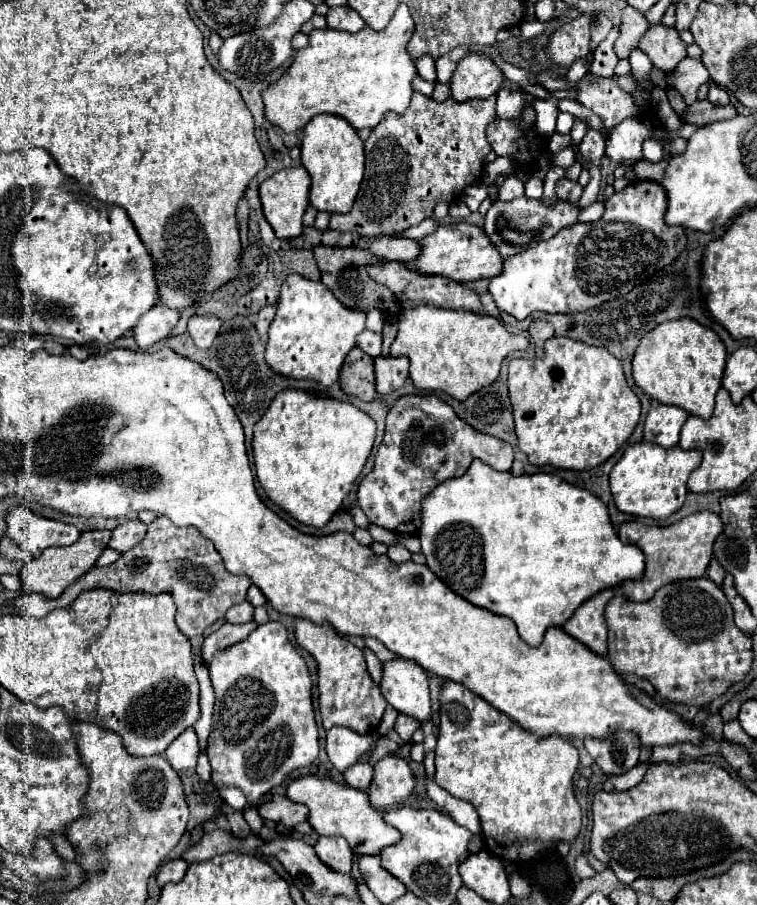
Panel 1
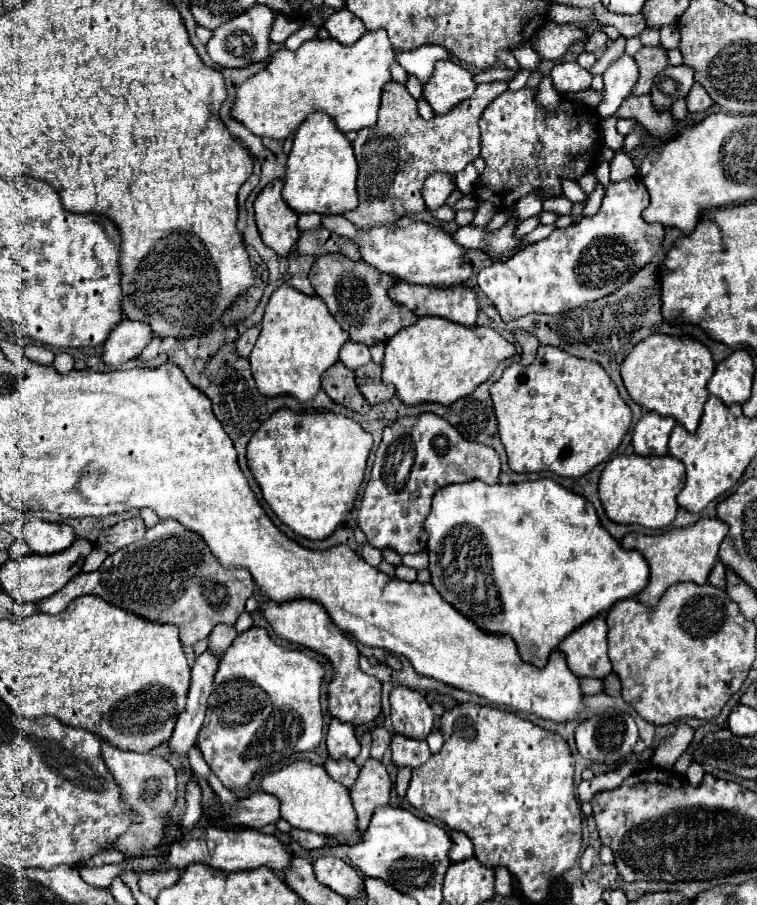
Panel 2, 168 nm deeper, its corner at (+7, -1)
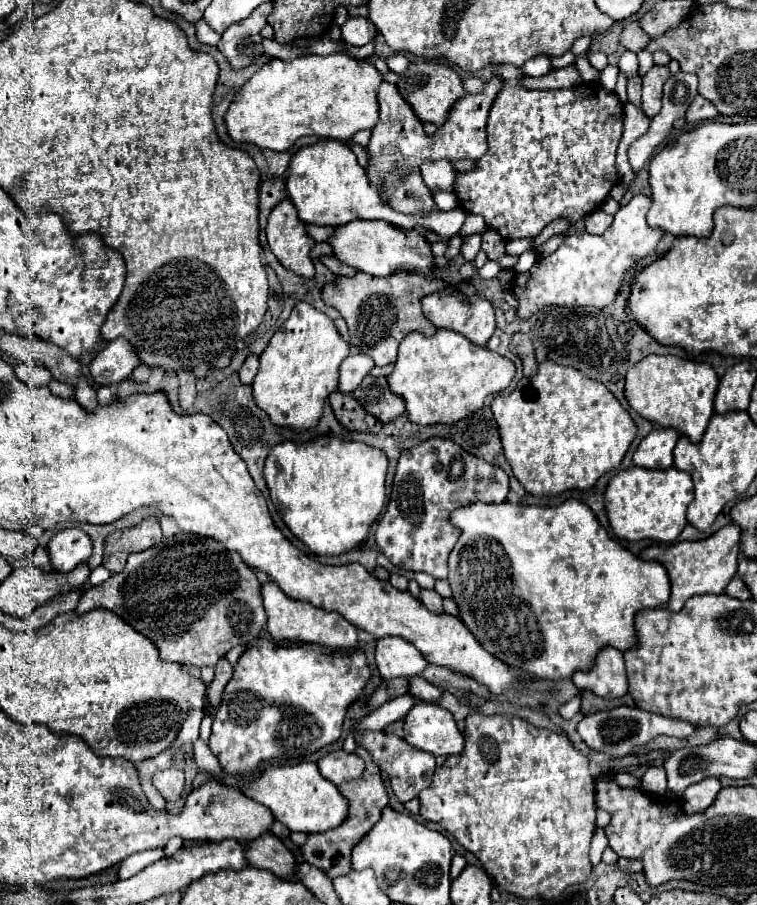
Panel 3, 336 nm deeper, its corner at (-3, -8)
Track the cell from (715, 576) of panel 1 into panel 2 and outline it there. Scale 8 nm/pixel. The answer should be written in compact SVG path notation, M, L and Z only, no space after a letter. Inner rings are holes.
M718 562L718 564L712 568L708 580L710 580L710 584L716 586L716 588L724 588L724 586L726 586L726 568L724 568L722 562Z

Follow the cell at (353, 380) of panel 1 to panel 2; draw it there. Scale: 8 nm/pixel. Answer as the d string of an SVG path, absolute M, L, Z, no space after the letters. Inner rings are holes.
M336 362L322 376L322 390L340 406L346 406L358 414L368 414L370 406L364 402L364 396L356 390L354 372L344 368L342 362Z

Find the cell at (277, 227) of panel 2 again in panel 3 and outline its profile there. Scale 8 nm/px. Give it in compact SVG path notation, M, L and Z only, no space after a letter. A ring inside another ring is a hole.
M282 199L270 211L266 237L272 253L286 269L308 279L314 277L314 265L308 255L314 239L306 233L306 223L300 221L294 205L288 199Z

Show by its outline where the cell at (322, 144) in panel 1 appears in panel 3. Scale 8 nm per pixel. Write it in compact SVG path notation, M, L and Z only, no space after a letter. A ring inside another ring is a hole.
M320 139L314 145L302 147L290 161L292 177L286 181L288 195L298 211L298 217L308 225L332 225L340 227L354 219L384 219L388 223L400 225L404 229L414 227L426 227L430 231L436 231L442 237L452 237L460 231L460 227L466 221L468 213L462 213L462 209L452 211L440 211L434 209L424 217L410 217L396 213L390 205L384 205L376 193L374 187L370 187L364 169L358 165L358 159L354 151L334 139Z

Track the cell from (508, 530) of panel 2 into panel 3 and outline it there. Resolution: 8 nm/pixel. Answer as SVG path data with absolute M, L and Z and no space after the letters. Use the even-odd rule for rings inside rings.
M566 499L558 505L520 505L520 503L514 505L510 501L494 505L494 503L476 501L474 505L462 505L462 509L456 509L450 515L450 523L462 531L458 537L458 543L454 545L454 549L448 557L448 565L450 565L448 583L452 589L452 599L458 605L460 619L464 621L464 625L472 631L472 635L480 641L480 645L488 653L492 653L494 657L506 661L508 665L512 665L516 669L530 673L530 677L534 677L534 679L558 681L562 677L570 677L576 669L586 669L586 667L590 669L594 655L604 645L612 645L620 651L626 651L636 641L634 639L634 613L640 609L662 607L670 597L670 581L668 581L666 569L658 561L642 561L638 557L634 557L618 541L610 539L606 529L600 525L598 517L594 515L594 511L578 499Z

